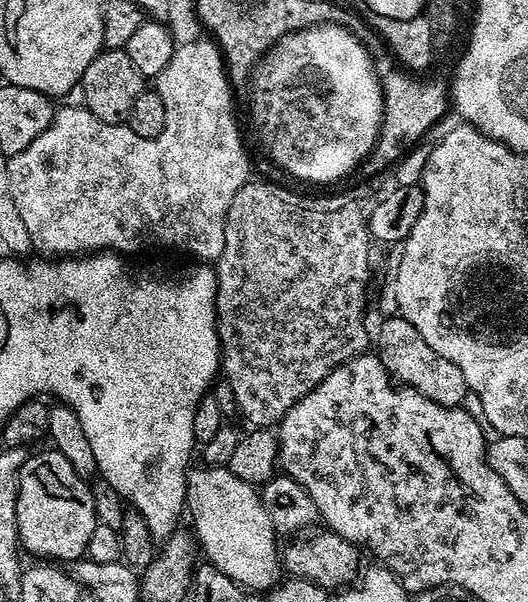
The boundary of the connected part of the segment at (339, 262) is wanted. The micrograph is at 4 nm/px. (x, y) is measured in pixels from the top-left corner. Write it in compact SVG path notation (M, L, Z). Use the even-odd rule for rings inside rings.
M249 181L237 193L237 197L233 197L233 205L229 205L229 213L225 221L225 249L219 254L217 266L215 267L215 276L217 277L217 297L215 298L215 331L219 335L219 353L221 356L221 375L222 378L233 389L233 397L235 398L235 406L238 414L244 415L251 422L250 426L255 429L271 429L278 424L279 420L285 417L285 413L289 413L289 409L293 409L293 405L297 405L297 401L301 401L301 397L305 397L314 387L321 385L321 381L325 381L325 377L329 377L329 373L334 367L340 367L343 363L348 363L350 359L356 355L366 352L367 347L367 282L371 279L371 271L373 264L369 261L369 253L373 246L373 238L368 231L368 216L365 211L359 208L359 203L355 199L350 199L347 195L298 195L298 190L279 187L277 184L264 181Z

